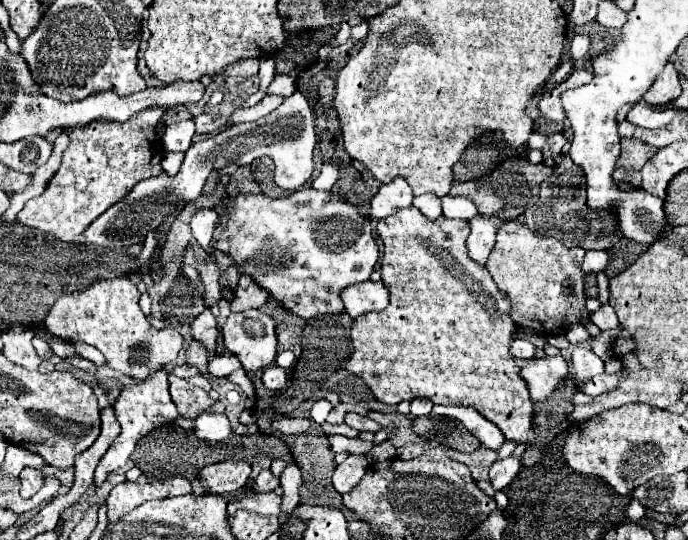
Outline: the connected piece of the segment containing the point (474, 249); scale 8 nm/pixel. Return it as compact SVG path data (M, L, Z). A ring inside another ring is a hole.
M478 216L470 222L470 236L466 240L466 248L468 248L468 256L484 266L488 260L490 250L494 248L494 238L496 238L496 228L500 228L504 220L500 220L498 216Z

